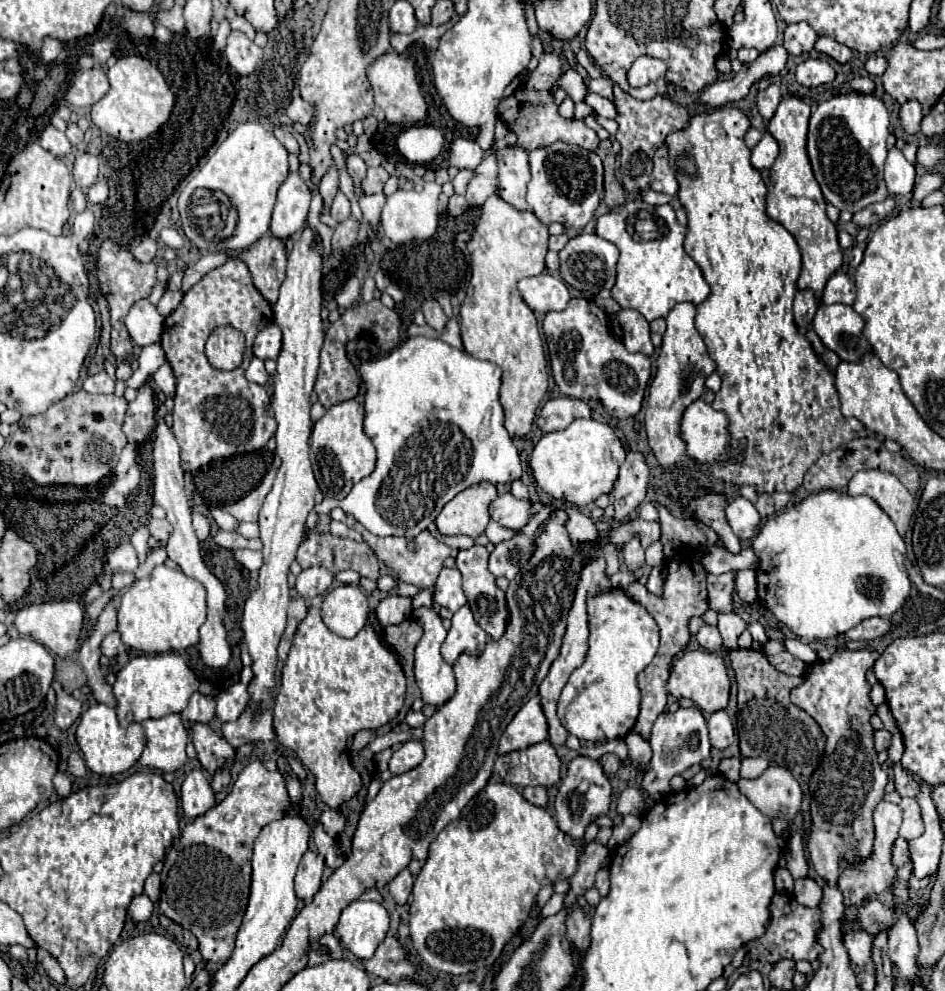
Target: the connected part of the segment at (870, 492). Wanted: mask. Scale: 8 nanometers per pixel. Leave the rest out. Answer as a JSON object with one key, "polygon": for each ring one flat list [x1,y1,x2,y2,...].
{"polygon":[[875,469,859,471,851,477,847,493,853,497,857,495,871,497,891,517,899,535,905,535,905,531,910,528,913,517,913,495,895,475]]}

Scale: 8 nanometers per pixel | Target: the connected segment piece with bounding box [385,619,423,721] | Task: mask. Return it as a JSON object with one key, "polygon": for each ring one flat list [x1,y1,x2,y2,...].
{"polygon":[[407,619,401,625,389,625,389,627,385,627,385,641,397,651,407,681,405,703,397,716,398,721,405,718,411,710,413,701,421,695,419,687,415,683,413,671,414,651,417,643,419,643,419,639,421,639,421,635,423,635,423,631,421,631,421,627,413,619]]}

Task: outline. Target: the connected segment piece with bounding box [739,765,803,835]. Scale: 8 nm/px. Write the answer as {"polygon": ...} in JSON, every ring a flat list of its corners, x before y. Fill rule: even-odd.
{"polygon":[[771,765,767,767,757,779,739,779,741,791,745,791,745,797,763,813,763,815,789,815,789,835,795,833,795,815,801,809,803,791,799,787,799,781,791,775,787,767]]}

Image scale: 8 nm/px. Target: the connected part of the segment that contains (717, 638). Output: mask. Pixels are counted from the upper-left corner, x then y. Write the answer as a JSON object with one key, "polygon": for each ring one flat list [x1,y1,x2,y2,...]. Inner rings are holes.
{"polygon":[[703,625,703,627,699,629,699,633,695,635,695,639,697,639,697,643,699,643,703,649,707,649,707,651,711,651,711,653,717,653,717,651,723,649,721,635,719,635,719,629,717,629,717,627]]}

